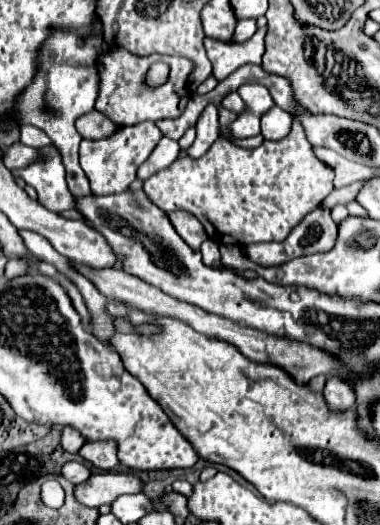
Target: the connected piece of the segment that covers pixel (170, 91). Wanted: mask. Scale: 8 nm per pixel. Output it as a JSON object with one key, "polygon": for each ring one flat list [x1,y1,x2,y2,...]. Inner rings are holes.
{"polygon":[[104,50,100,58,100,94,96,100,96,110,106,114,114,124,118,126,130,126,138,124,144,120,156,122,156,120,166,118,178,118,186,104,188,104,191,94,186,90,187,78,192,72,193,64,190,60,182,57,170,58,170,56,150,54,149,56,136,56,130,54,128,50],[154,62,164,62,170,68,167,82,162,86,150,88,146,84,146,72]]}

